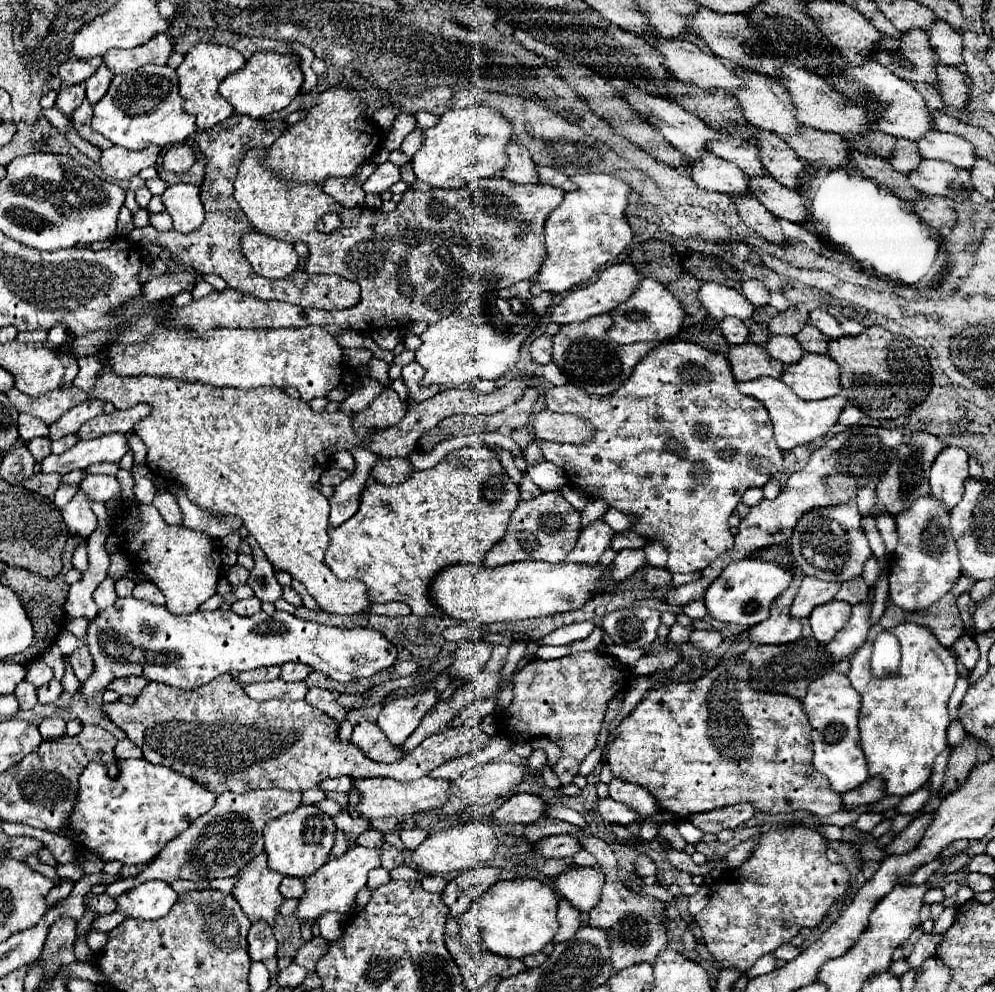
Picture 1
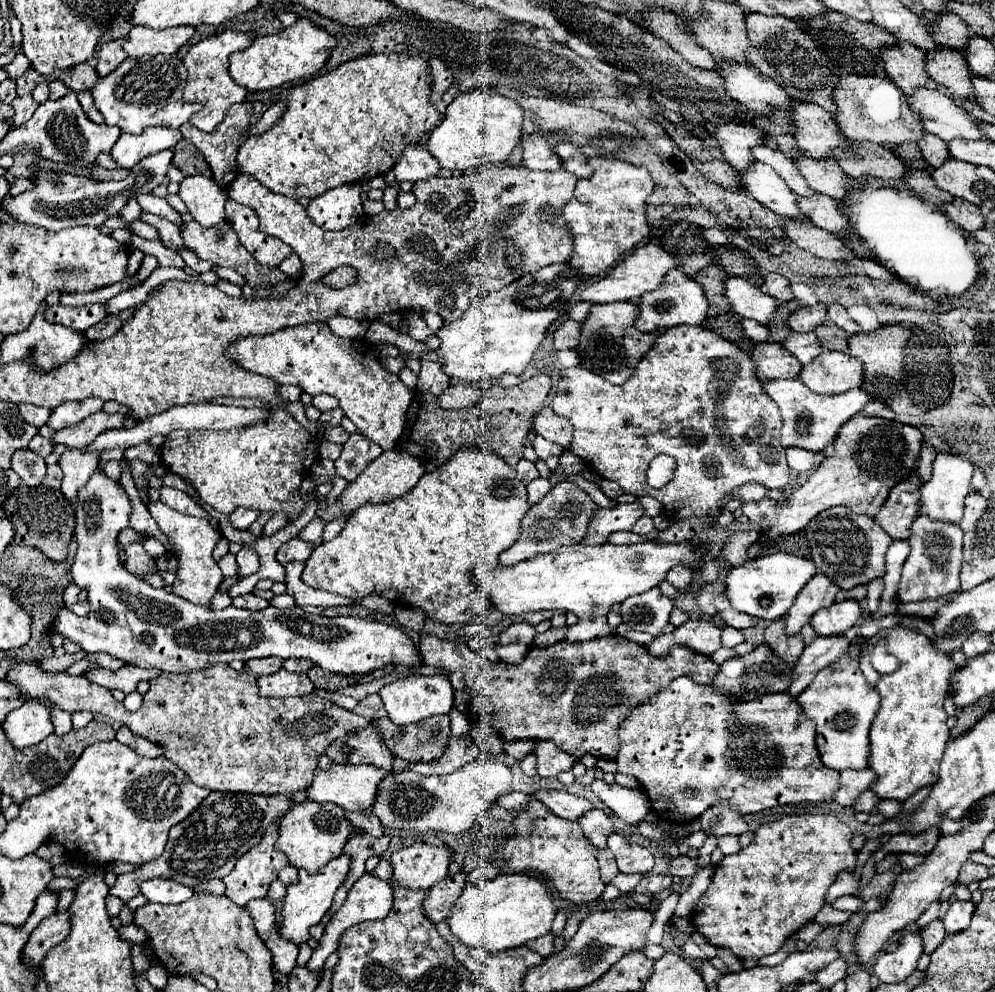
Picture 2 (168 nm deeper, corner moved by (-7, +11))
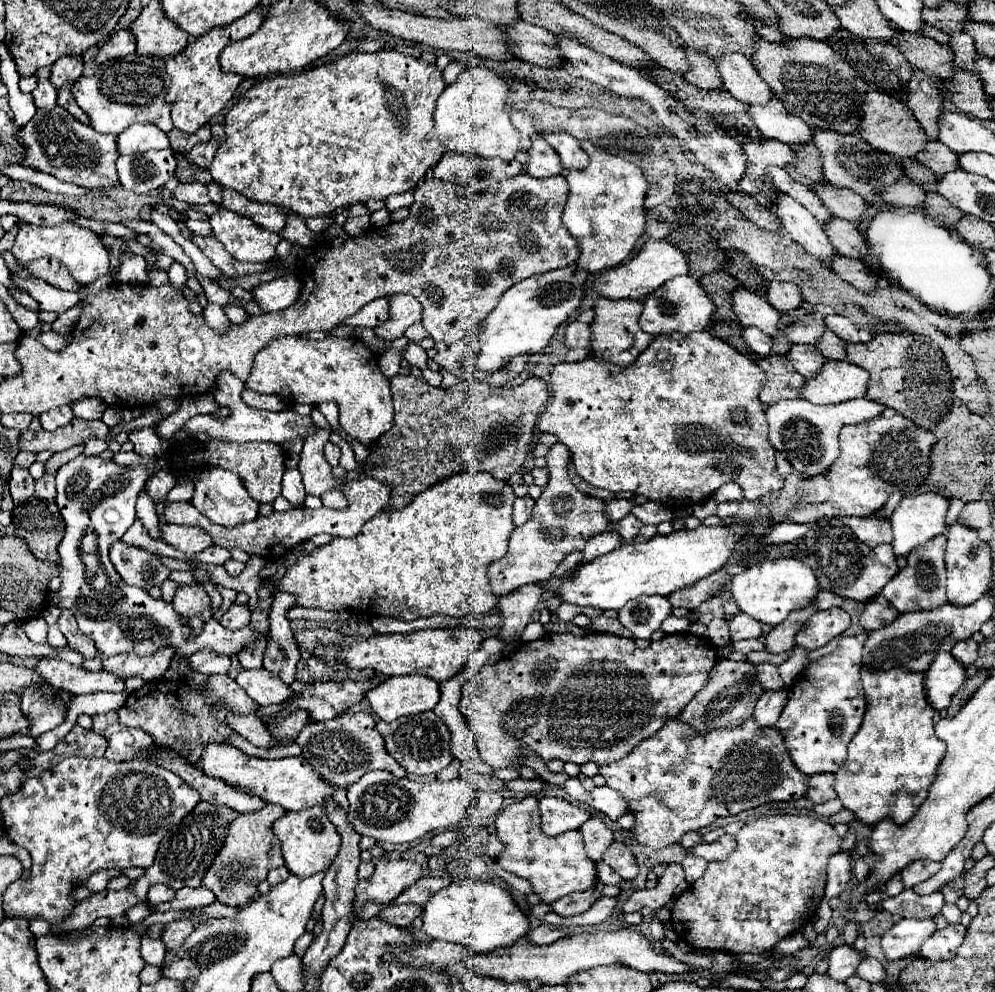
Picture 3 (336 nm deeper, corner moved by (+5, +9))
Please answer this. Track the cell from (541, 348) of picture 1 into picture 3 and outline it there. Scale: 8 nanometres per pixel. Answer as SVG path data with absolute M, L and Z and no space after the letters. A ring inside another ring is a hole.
M569 322L567 324L565 338L563 338L563 344L567 348L587 348L589 340L591 340L589 324L583 324L583 322Z

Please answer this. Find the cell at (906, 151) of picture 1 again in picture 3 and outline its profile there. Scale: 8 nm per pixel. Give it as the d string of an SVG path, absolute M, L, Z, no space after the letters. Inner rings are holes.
M927 142L927 148L923 152L919 152L915 156L917 162L921 162L923 166L931 168L937 176L943 176L949 170L959 168L957 164L957 154L951 152L947 146L943 146L941 142Z

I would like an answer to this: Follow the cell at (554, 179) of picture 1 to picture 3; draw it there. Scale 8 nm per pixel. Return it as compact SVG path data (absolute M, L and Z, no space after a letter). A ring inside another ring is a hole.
M543 134L543 138L561 156L565 170L583 170L589 164L589 156L581 150L579 142L569 134Z

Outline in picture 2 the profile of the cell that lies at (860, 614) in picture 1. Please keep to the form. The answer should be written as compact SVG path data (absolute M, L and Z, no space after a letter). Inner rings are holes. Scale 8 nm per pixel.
M841 636L841 638L815 638L809 646L805 646L799 666L795 666L795 670L791 672L791 686L787 690L787 694L791 698L797 698L813 680L813 676L821 670L827 668L829 664L833 664L845 650L847 650L849 642Z

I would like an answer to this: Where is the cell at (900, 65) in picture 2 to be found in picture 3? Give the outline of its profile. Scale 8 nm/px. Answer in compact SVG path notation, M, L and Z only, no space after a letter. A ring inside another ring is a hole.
M919 68L913 70L911 80L907 82L905 102L911 108L913 116L919 120L921 128L927 132L929 140L937 140L939 128L937 128L937 118L939 112L943 112L943 96L939 92L939 86L935 80L927 80Z

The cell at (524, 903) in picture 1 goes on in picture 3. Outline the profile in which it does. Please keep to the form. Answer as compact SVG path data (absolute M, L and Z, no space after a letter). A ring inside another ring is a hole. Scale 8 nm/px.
M455 880L433 894L423 910L423 932L435 940L455 942L473 952L491 952L515 944L529 932L529 918L519 910L511 894L493 882Z

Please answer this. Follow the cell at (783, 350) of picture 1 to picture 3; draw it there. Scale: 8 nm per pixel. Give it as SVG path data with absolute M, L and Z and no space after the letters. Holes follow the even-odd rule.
M793 344L787 352L787 358L803 378L813 378L825 364L823 354L815 346L807 344Z

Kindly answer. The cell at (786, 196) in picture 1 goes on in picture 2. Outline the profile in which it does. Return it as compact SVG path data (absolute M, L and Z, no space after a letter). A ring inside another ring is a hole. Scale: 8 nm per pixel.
M813 194L811 198L799 198L799 204L807 210L807 216L815 226L839 236L845 236L845 230L851 230L847 216L839 210L839 204L831 196Z

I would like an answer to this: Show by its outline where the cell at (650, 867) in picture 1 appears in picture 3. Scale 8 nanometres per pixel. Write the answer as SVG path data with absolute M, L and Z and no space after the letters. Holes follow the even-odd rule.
M613 842L603 854L603 862L611 866L623 880L633 880L639 874L637 860L629 850L629 846L623 842Z

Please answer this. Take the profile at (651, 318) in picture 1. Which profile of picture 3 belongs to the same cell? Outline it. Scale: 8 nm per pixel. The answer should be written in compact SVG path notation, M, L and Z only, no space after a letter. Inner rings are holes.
M675 276L675 280L667 280L667 284L659 286L647 300L643 302L643 314L639 316L639 326L643 332L653 336L671 334L671 332L699 332L709 326L713 314L713 304L701 284L691 276Z

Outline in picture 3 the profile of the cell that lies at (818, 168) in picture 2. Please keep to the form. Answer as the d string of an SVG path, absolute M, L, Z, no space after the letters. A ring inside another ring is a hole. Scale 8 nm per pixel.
M817 182L817 184L811 184L811 190L823 200L825 208L833 216L849 222L861 222L865 218L867 202L859 194L851 192L849 188L835 188L833 184Z

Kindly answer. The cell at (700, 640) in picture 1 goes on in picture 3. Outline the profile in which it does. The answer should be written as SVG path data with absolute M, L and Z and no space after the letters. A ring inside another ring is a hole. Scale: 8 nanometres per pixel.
M739 612L735 616L731 616L727 620L729 624L729 634L731 640L745 640L745 638L759 638L763 634L763 628L757 620L753 620L751 616Z

